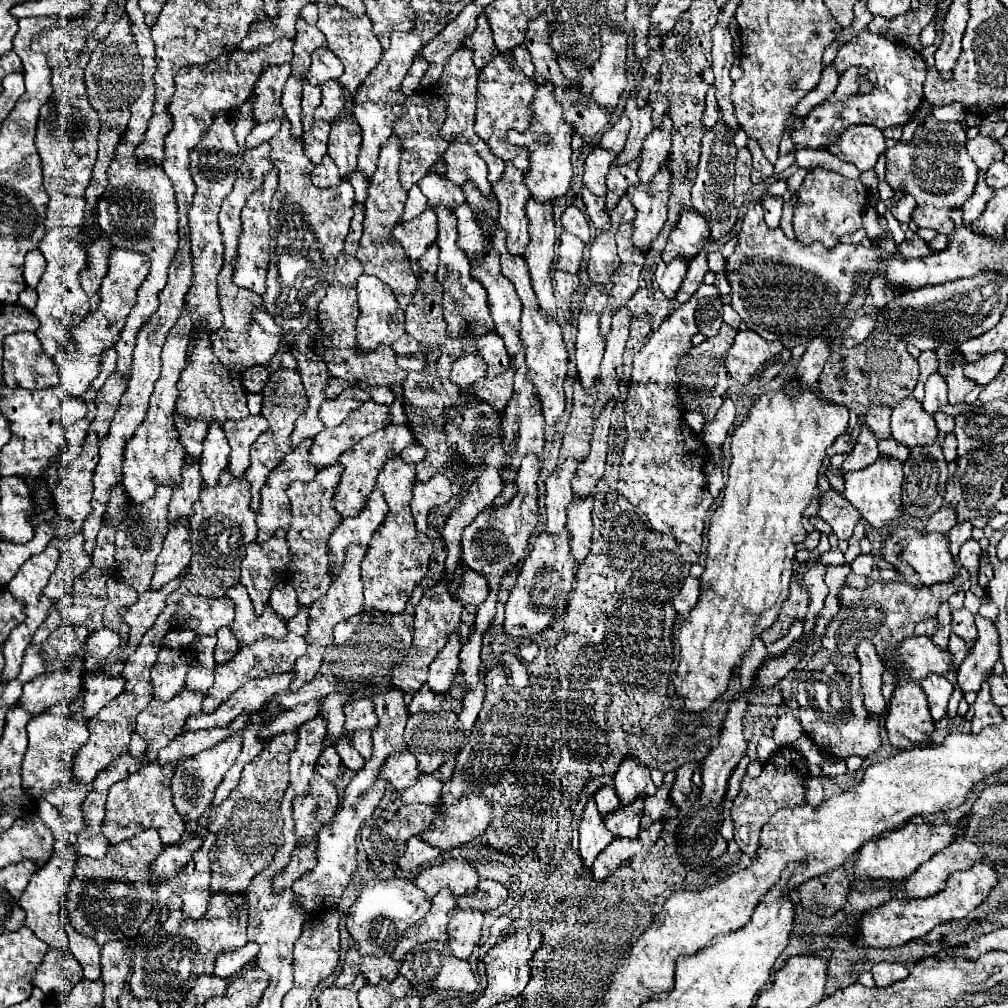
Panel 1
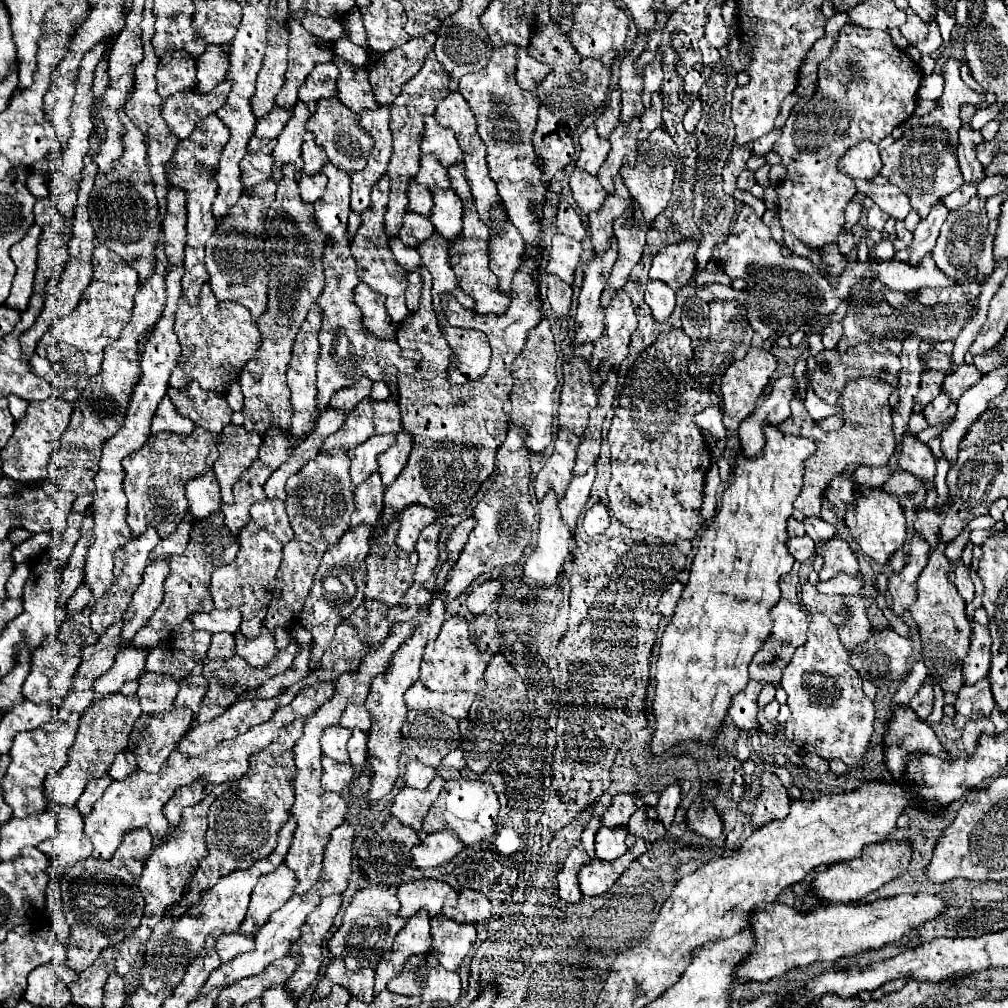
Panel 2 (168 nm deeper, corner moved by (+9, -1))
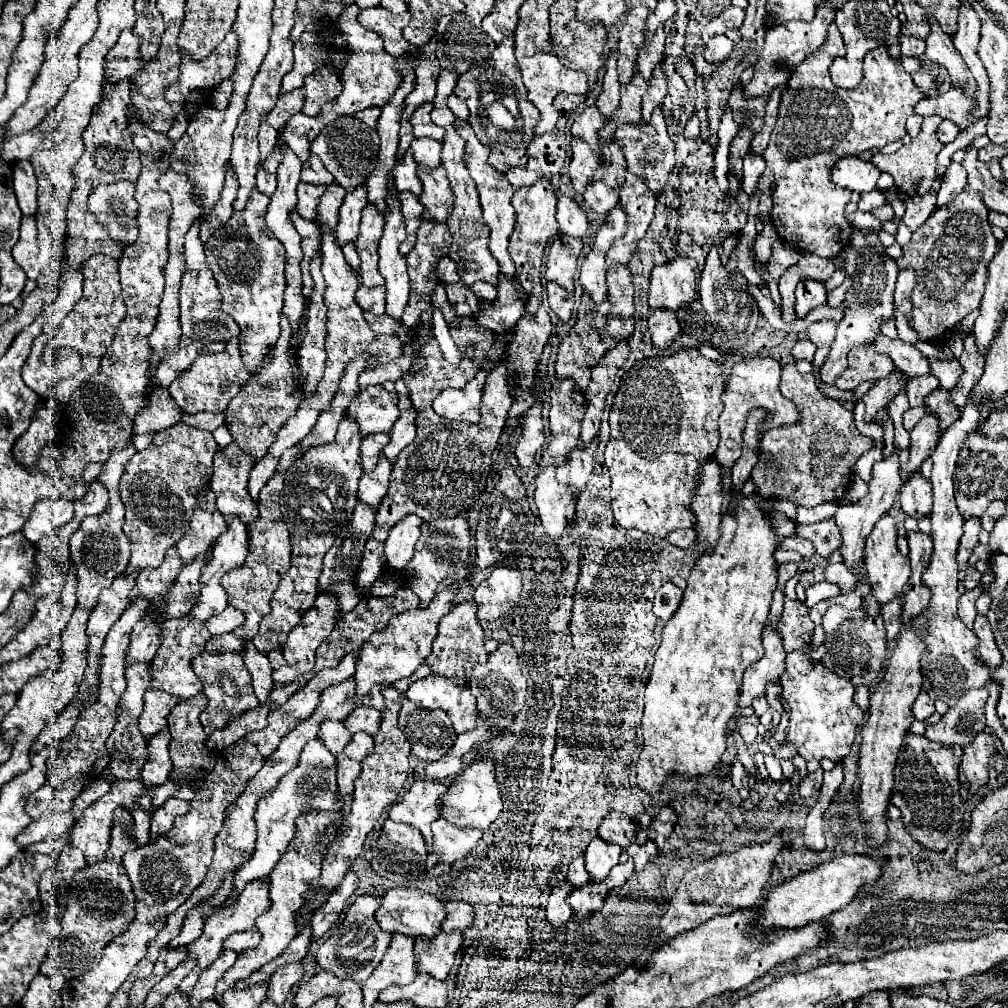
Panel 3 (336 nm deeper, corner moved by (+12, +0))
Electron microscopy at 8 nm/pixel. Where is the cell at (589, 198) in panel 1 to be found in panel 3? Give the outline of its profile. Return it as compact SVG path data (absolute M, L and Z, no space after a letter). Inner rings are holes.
M575 136L571 140L571 150L573 150L573 158L569 164L569 178L571 178L571 184L575 186L575 190L579 194L583 194L587 184L593 178L593 172L599 166L599 154L593 152L587 142L583 142L581 138L575 138Z

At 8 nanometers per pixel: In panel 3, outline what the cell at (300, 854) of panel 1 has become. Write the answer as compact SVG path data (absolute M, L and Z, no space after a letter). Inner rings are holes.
M259 880L249 882L231 906L217 908L217 910L207 918L203 936L193 942L193 948L189 948L189 956L193 956L193 960L197 960L197 968L193 968L193 976L191 976L191 978L185 978L179 988L181 988L183 992L191 992L191 990L193 990L193 984L197 984L197 976L199 976L213 960L217 960L217 956L221 954L225 936L229 936L229 934L233 934L233 932L243 932L243 930L255 926L255 918L257 918L261 912L267 912L267 910L269 910L269 886L267 886L265 882L259 882Z

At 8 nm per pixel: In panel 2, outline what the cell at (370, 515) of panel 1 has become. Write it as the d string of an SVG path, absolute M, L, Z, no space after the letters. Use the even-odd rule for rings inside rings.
M374 473L374 477L368 477L364 485L360 485L354 491L354 515L352 515L352 525L356 527L360 523L374 527L378 523L378 517L382 515L382 497L384 497L384 487L380 481L380 475Z

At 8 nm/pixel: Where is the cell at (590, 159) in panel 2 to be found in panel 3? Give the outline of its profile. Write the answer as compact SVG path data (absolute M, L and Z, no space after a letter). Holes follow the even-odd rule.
M589 106L575 118L571 132L575 136L581 136L593 150L599 152L599 144L597 144L599 142L599 130L605 126L605 122L607 122L607 118L599 112L599 108Z

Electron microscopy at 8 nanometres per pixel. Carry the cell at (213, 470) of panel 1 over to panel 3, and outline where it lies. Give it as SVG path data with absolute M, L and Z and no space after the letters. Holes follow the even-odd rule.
M207 486L199 493L189 530L177 542L177 552L183 564L191 564L201 552L213 548L217 538L225 532L225 528L227 524L221 512L217 510L216 496Z

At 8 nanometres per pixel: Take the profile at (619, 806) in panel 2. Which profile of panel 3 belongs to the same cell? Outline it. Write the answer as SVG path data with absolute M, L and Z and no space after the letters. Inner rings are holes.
M611 812L599 826L599 838L605 840L607 844L617 844L621 848L627 848L629 844L635 842L637 830L639 830L637 822L633 822L623 814Z

